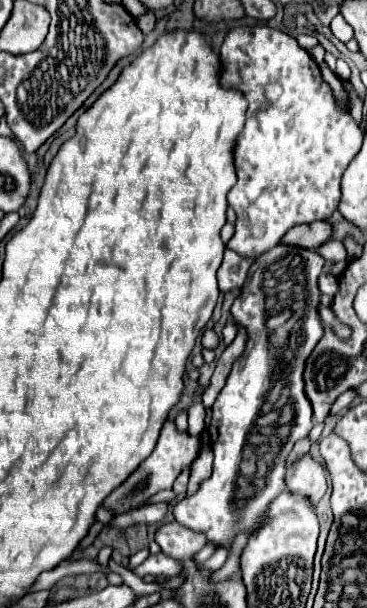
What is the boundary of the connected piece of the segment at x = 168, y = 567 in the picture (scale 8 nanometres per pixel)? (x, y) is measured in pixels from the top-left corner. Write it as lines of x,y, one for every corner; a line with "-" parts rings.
157,553
157,555
151,555
143,565
135,567
133,573
143,578
145,575
153,575
153,577
159,577
159,575
165,575
165,577
173,577
181,571
181,563
169,559
167,555
163,553

